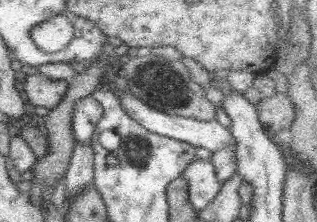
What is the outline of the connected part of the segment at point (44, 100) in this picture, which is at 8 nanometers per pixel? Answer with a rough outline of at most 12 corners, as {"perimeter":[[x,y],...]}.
{"perimeter":[[35,73],[25,77],[23,91],[30,108],[52,110],[68,84]]}

